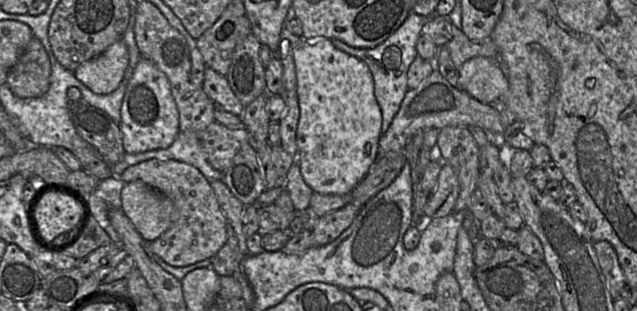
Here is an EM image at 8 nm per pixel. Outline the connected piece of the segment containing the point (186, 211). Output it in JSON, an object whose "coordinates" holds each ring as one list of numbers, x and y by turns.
{"coordinates":[[150,159,125,169,120,176,125,183,140,180,169,198,176,209,176,220,172,226,150,243,153,253,174,267,184,267,214,257,227,243,225,217,207,178,195,167,176,160]]}

